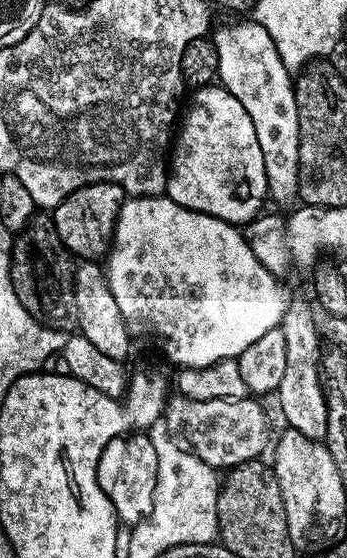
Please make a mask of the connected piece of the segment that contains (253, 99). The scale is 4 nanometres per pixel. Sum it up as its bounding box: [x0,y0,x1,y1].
[213,20,300,206]

